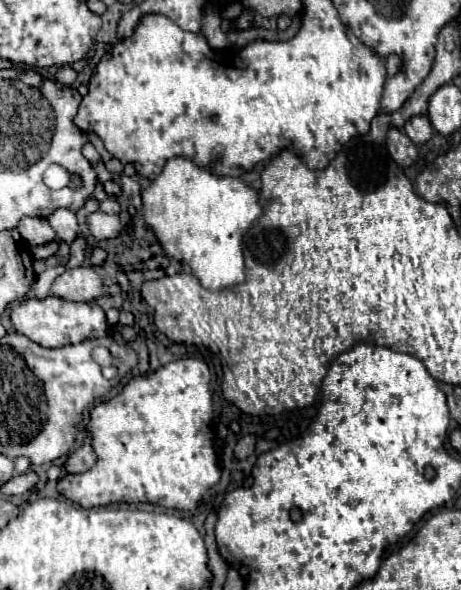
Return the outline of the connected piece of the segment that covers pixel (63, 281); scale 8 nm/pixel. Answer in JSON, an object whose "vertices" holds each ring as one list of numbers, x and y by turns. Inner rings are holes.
{"vertices":[[75,267,55,279,51,295,79,303,95,301,103,295,103,281,93,267]]}

